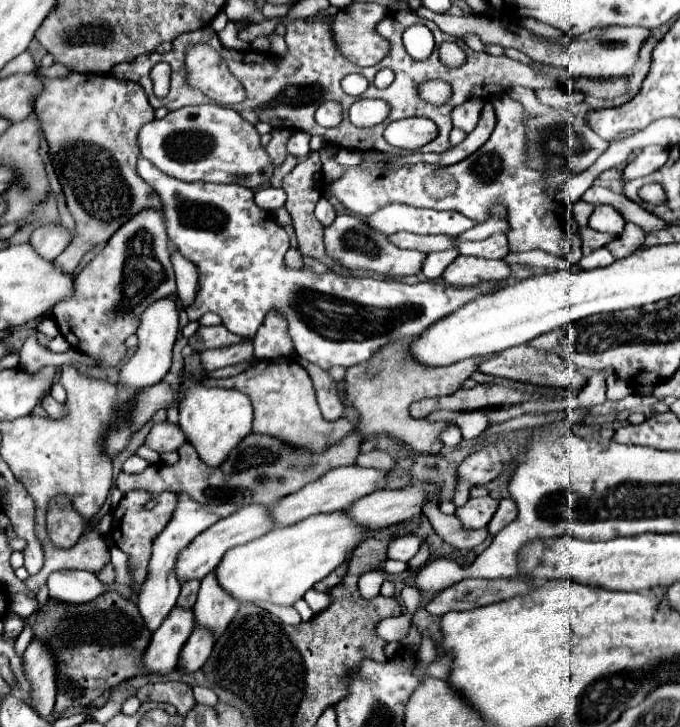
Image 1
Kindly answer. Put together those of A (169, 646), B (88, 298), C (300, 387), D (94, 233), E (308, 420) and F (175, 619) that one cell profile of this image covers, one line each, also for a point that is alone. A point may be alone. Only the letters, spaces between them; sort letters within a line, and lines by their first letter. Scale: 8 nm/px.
A F
B
C E
D

